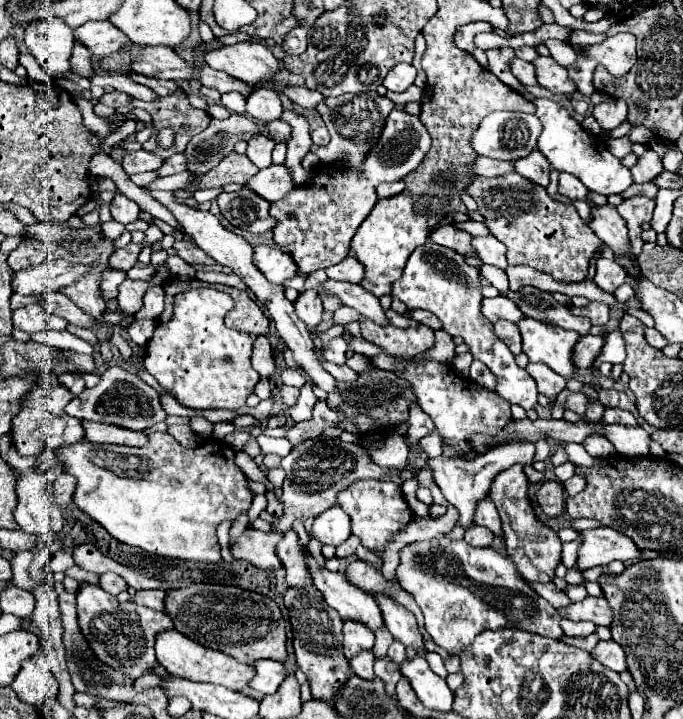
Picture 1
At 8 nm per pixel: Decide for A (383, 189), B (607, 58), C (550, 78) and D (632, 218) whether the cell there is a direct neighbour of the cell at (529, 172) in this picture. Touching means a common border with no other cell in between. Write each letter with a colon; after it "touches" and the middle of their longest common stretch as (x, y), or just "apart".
A: apart
B: apart
C: apart
D: apart

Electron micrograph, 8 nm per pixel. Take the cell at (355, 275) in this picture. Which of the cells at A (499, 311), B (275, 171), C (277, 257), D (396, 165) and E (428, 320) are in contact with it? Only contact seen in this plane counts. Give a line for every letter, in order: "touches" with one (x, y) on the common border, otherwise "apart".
A: apart
B: apart
C: apart
D: touches (338, 261)
E: apart

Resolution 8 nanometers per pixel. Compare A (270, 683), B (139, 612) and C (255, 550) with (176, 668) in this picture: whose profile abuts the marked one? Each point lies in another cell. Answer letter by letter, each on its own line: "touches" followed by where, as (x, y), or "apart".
A: touches (253, 675)
B: touches (154, 643)
C: apart

